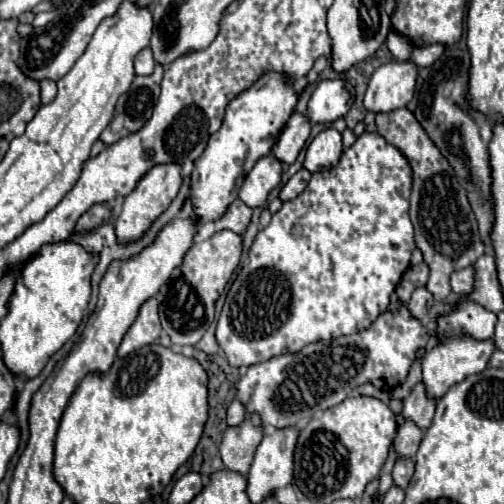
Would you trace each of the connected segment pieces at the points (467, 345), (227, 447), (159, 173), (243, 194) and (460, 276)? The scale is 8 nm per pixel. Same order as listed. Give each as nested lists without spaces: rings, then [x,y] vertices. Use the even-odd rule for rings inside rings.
[[[454,334],[440,340],[432,350],[426,352],[422,360],[422,380],[428,382],[428,394],[432,394],[432,398],[442,398],[450,386],[462,382],[468,374],[478,374],[480,370],[484,370],[494,348],[496,346],[492,340],[474,340],[468,334]]]
[[[258,414],[246,416],[238,426],[228,426],[220,444],[224,468],[246,474],[252,464],[256,446],[262,442],[262,436],[264,426]]]
[[[154,164],[136,184],[136,188],[126,196],[124,200],[124,210],[116,218],[116,234],[120,238],[140,238],[144,230],[170,206],[172,198],[178,194],[180,184],[182,184],[182,166],[180,164]]]
[[[270,152],[262,156],[256,166],[246,174],[244,184],[238,190],[238,198],[252,208],[264,206],[272,188],[280,184],[282,178],[282,162]]]
[[[472,266],[462,268],[462,270],[454,270],[452,276],[450,276],[452,292],[454,294],[468,294],[468,292],[472,292],[472,278],[474,278]]]

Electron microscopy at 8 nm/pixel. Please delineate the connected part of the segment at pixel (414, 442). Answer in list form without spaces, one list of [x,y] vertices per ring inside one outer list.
[[[406,420],[398,426],[398,434],[394,438],[394,448],[400,456],[408,456],[408,458],[414,458],[416,456],[416,450],[422,442],[422,436],[424,436],[424,430],[416,426],[416,422],[412,420]]]

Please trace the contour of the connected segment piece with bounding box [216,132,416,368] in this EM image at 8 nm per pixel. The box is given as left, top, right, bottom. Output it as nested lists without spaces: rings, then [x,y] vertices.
[[[364,132],[362,136],[358,136],[356,142],[342,152],[342,158],[340,158],[338,166],[334,166],[330,170],[314,172],[312,178],[310,178],[308,188],[298,198],[294,198],[290,202],[284,202],[284,206],[272,216],[270,224],[256,234],[256,238],[250,246],[250,252],[248,252],[248,262],[246,262],[246,266],[242,266],[242,270],[238,272],[236,280],[232,282],[232,286],[226,294],[226,302],[224,302],[222,314],[218,318],[216,340],[218,340],[220,348],[224,350],[230,366],[240,368],[240,366],[262,364],[262,362],[270,360],[272,356],[278,356],[278,354],[298,352],[298,350],[302,350],[304,346],[308,346],[312,342],[332,340],[332,338],[354,334],[354,332],[360,332],[360,330],[368,328],[388,308],[390,296],[392,296],[396,284],[400,282],[404,270],[408,270],[412,250],[416,248],[414,228],[412,228],[412,222],[410,222],[410,216],[408,216],[410,188],[412,188],[412,168],[410,168],[408,160],[404,158],[404,154],[396,146],[388,144],[378,132]]]

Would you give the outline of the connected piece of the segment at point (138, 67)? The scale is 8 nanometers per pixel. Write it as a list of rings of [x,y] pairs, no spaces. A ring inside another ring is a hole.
[[[144,48],[136,54],[134,58],[134,70],[138,76],[144,76],[144,74],[150,74],[154,70],[154,58],[152,58],[152,50],[150,48]]]

